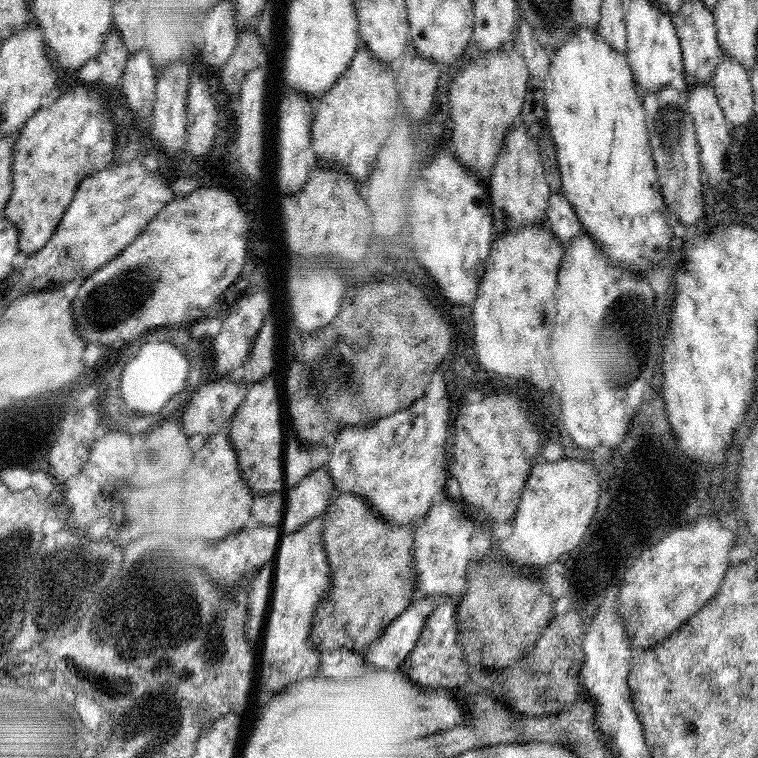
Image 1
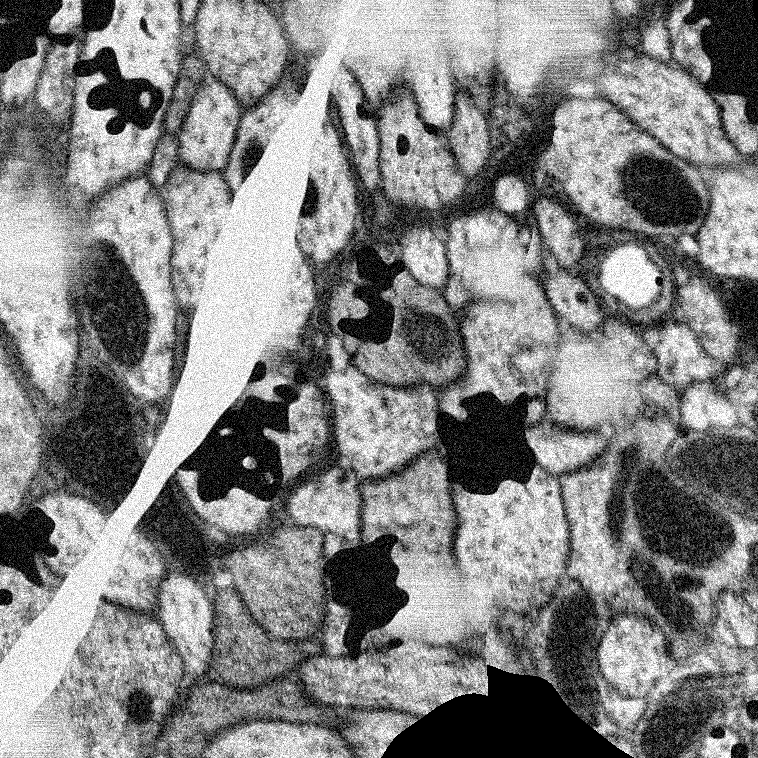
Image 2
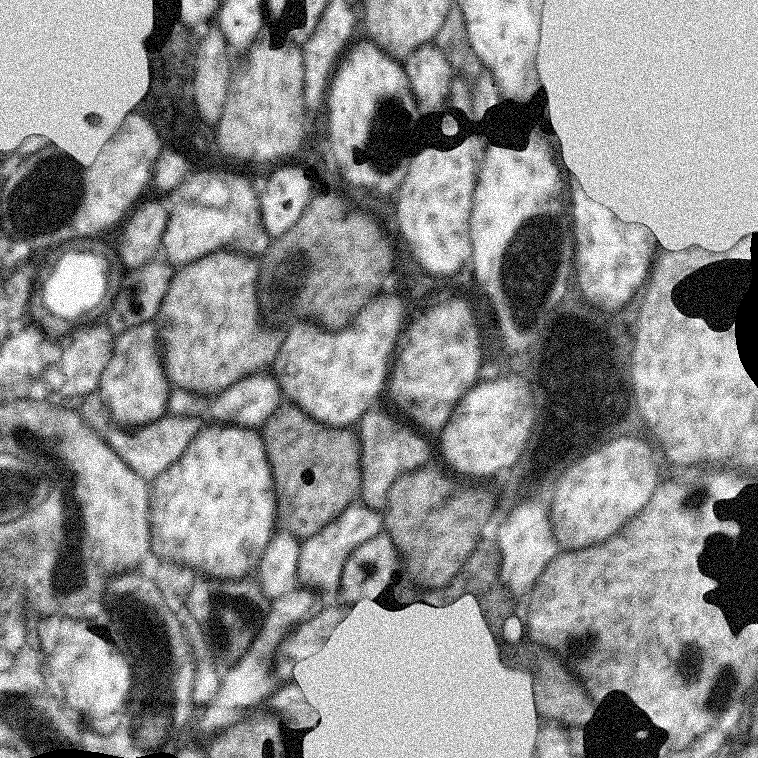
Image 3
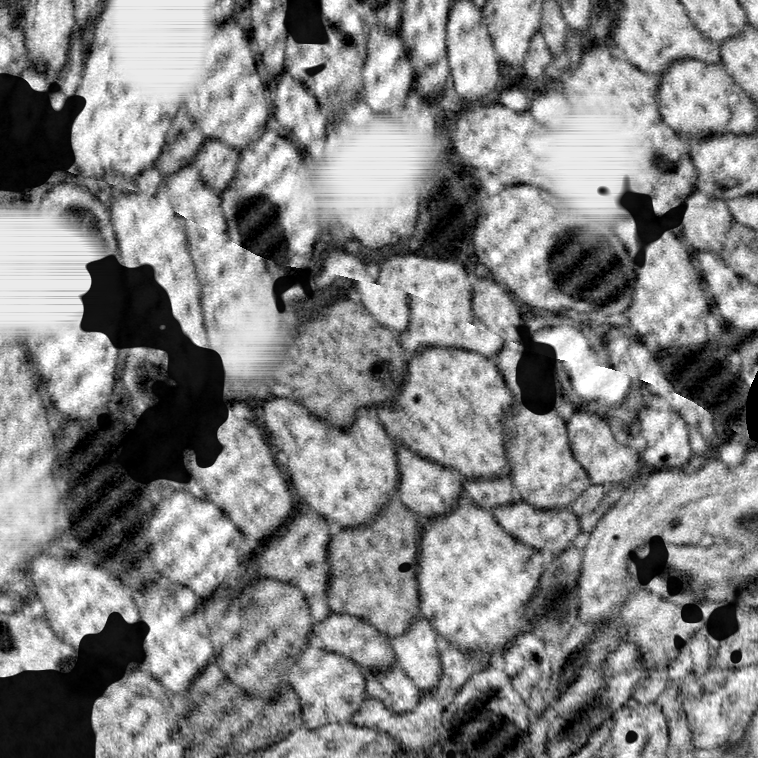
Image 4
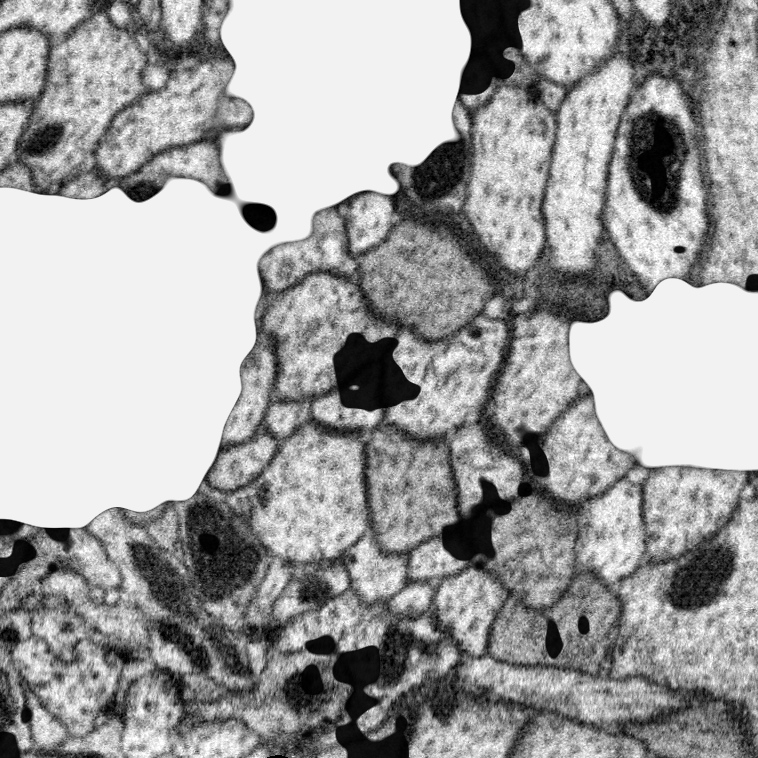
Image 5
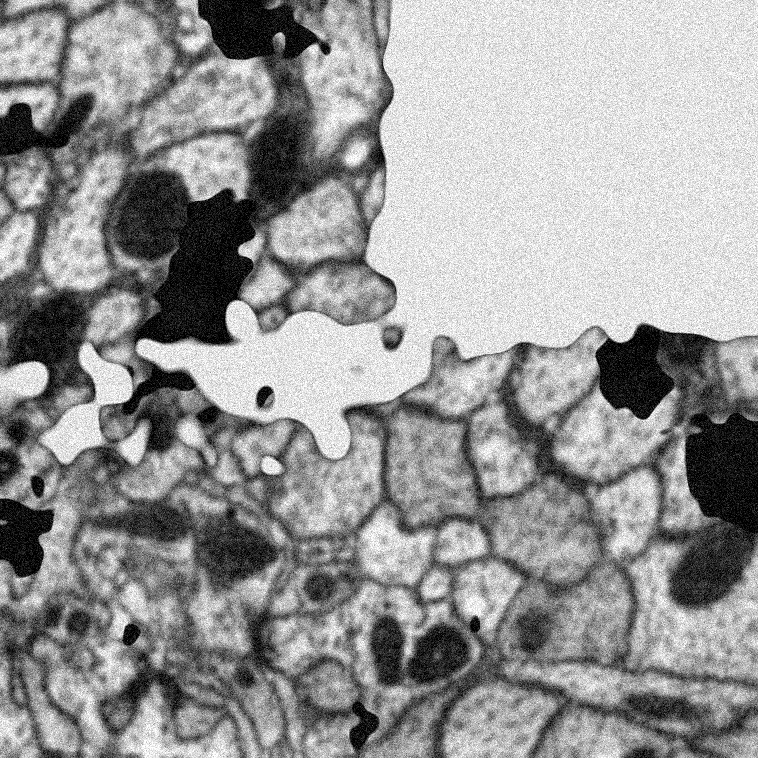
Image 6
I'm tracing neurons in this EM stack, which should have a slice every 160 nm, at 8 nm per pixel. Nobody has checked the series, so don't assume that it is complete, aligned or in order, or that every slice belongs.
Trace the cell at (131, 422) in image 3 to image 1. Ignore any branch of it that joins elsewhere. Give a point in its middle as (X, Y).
(216, 501)

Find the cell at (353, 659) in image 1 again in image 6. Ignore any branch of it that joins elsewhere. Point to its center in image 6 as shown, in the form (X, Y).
(385, 552)

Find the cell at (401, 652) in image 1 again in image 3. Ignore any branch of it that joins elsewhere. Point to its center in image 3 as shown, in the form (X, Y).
(320, 559)

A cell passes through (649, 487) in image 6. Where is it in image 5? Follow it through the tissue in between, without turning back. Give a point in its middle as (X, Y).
(611, 539)

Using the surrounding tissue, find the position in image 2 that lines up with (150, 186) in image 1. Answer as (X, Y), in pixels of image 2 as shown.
(655, 104)

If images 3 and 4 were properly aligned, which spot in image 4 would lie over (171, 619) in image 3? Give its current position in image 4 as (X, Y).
(552, 722)

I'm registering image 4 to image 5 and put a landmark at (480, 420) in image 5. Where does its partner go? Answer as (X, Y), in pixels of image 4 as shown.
(275, 491)

